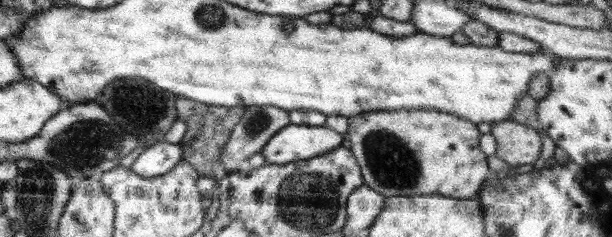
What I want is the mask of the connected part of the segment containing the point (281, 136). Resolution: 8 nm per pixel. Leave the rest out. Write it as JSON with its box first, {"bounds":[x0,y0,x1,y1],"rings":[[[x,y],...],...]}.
{"bounds":[261,123,344,165],"rings":[[[291,123],[269,139],[261,155],[267,164],[292,165],[300,160],[328,154],[342,145],[344,136],[326,126],[311,127]]]}

